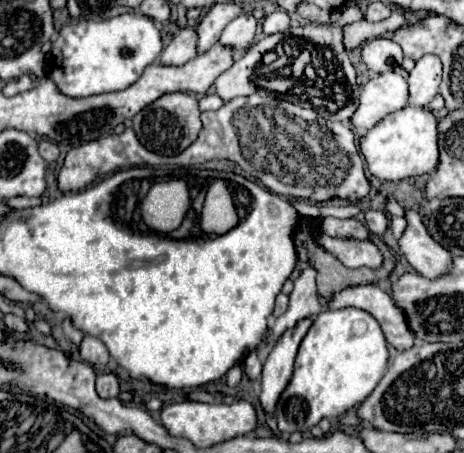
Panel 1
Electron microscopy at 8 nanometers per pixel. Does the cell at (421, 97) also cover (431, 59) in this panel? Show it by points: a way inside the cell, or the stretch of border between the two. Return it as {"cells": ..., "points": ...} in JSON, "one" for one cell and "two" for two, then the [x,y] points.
{"cells":"one","points":[[426,78]]}

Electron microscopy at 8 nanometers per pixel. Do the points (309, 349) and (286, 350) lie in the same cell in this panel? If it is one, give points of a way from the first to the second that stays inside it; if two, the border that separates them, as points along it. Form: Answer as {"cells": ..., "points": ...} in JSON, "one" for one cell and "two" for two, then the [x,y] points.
{"cells":"two","points":[[274,414],[278,400],[291,380],[298,348],[304,336],[308,333],[313,319]]}

